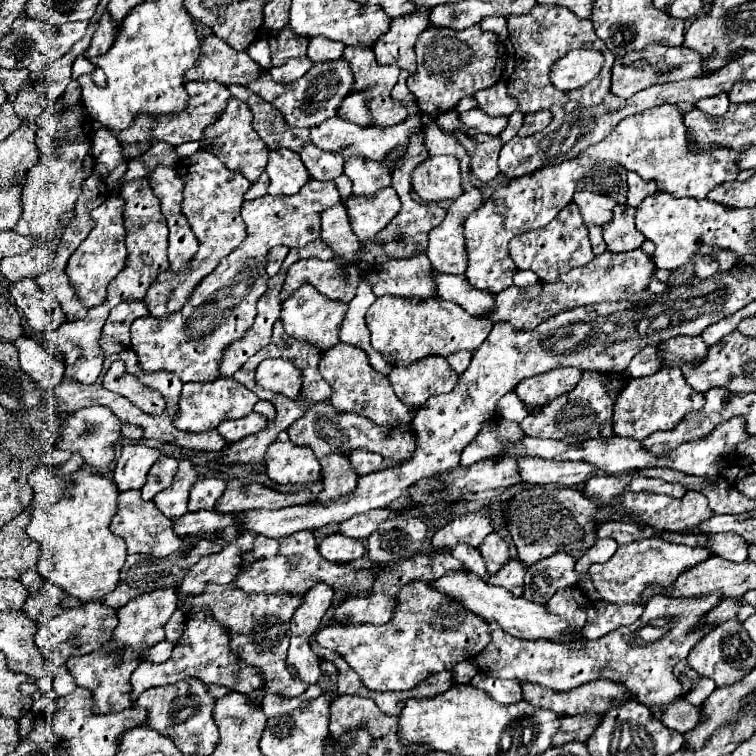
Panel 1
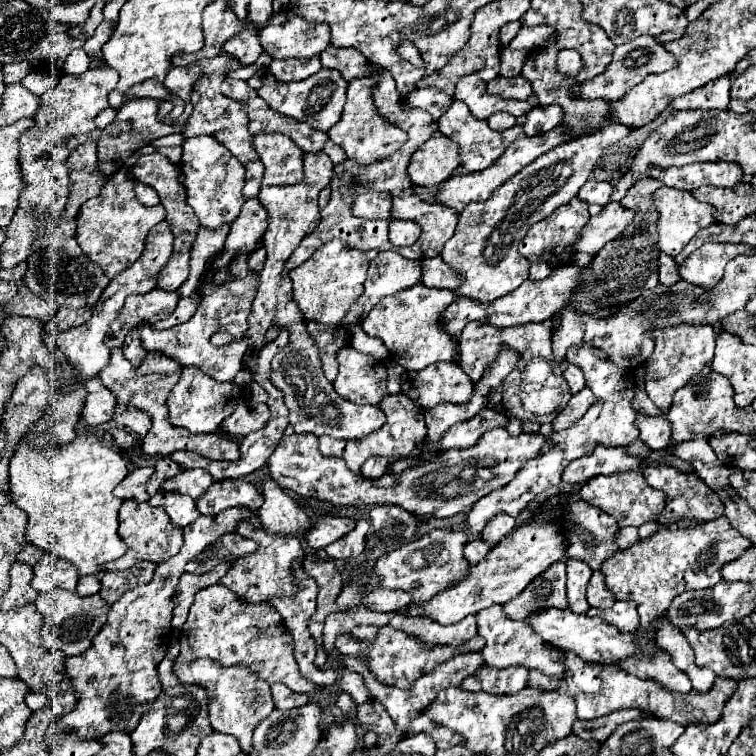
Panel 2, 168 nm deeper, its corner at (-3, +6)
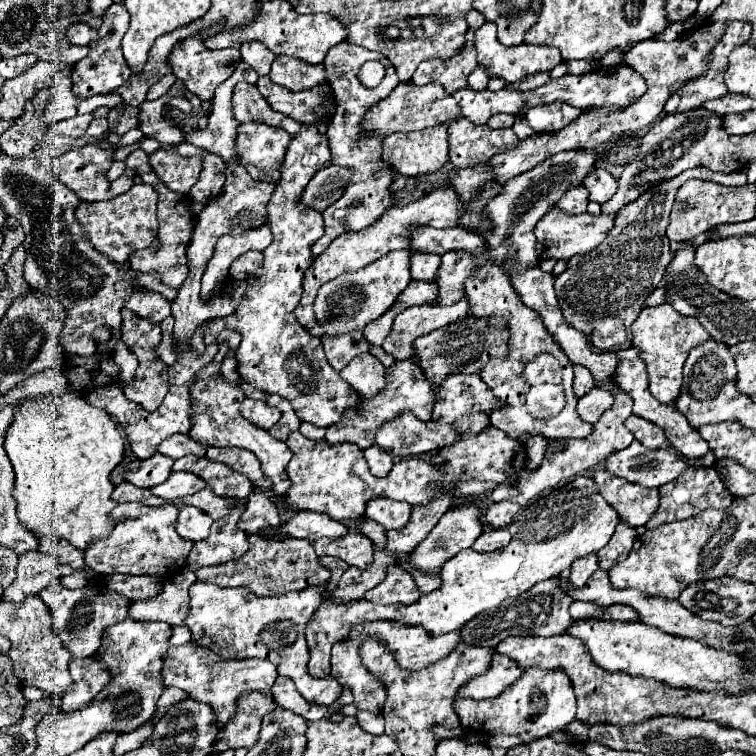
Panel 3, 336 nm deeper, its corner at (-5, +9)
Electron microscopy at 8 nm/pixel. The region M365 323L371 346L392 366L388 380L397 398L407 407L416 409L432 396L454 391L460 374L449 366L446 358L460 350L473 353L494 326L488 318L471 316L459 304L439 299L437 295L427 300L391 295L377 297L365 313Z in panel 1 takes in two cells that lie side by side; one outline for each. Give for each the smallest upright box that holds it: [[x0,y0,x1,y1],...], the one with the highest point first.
[[365,295,493,367],[388,356,459,409]]

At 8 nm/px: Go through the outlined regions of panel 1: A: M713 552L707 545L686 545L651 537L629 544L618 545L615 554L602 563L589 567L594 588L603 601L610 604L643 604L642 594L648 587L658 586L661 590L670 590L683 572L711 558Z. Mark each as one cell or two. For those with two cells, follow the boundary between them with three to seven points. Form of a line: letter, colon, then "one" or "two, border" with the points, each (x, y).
A: one

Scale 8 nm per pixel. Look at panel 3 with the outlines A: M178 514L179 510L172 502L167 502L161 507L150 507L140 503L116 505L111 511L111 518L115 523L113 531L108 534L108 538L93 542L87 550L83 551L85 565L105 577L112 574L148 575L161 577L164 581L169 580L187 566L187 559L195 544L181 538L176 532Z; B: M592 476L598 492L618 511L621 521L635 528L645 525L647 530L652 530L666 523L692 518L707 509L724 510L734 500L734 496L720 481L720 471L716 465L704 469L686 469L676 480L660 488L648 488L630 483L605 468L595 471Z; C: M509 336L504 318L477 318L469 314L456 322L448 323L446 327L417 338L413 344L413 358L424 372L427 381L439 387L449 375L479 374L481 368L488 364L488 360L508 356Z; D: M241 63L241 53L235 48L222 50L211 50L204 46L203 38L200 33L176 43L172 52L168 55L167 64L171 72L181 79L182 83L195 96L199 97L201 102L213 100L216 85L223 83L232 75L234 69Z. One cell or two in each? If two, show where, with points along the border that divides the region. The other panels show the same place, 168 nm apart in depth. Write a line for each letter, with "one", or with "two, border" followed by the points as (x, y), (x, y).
A: one
B: two, border (659, 488), (657, 508), (645, 524)
C: one
D: one

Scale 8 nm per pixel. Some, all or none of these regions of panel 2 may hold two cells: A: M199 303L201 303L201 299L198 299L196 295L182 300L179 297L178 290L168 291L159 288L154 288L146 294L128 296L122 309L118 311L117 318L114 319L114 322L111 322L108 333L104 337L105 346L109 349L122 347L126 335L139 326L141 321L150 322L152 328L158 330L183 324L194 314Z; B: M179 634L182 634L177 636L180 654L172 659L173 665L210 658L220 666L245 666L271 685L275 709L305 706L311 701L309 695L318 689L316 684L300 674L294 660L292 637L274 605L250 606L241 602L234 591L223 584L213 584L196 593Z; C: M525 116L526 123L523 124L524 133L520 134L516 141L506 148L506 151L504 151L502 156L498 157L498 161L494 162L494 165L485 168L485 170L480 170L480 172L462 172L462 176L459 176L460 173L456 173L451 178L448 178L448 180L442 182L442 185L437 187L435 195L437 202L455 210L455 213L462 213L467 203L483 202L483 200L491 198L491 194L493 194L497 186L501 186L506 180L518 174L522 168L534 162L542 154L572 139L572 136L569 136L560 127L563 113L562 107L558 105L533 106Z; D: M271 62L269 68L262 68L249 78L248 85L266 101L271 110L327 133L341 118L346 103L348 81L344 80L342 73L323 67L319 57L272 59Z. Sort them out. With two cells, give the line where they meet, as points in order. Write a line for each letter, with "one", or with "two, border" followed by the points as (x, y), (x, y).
A: two, border (181, 300), (176, 304), (173, 312), (168, 317), (155, 321), (151, 325)
B: two, border (270, 684), (280, 682), (294, 692), (305, 692), (308, 695)
C: two, border (559, 126), (534, 135), (526, 135), (524, 132)
D: two, border (323, 67), (311, 76), (285, 82), (277, 79), (270, 72), (269, 68)

